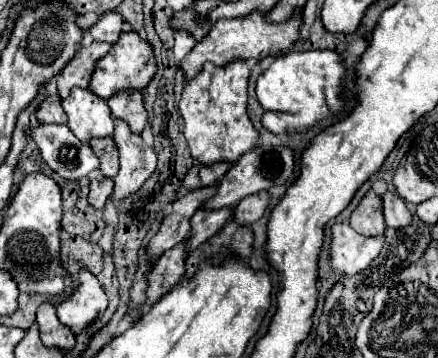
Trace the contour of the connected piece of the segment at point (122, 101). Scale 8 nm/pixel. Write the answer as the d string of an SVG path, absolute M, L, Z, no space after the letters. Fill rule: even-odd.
M134 91L134 93L118 93L112 99L108 99L108 107L112 109L112 115L116 119L124 119L130 125L132 133L142 135L142 131L148 125L148 113L144 109L142 103L142 93Z

